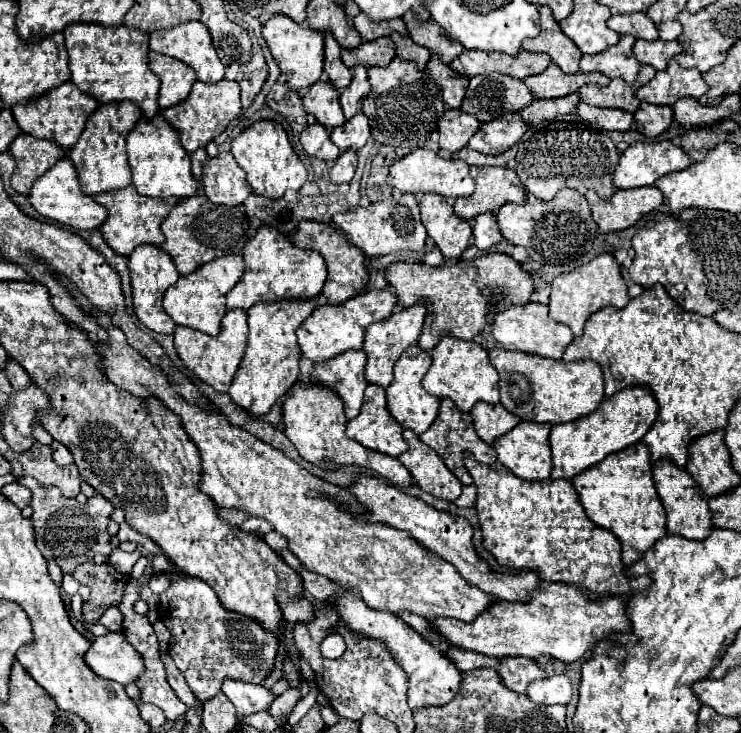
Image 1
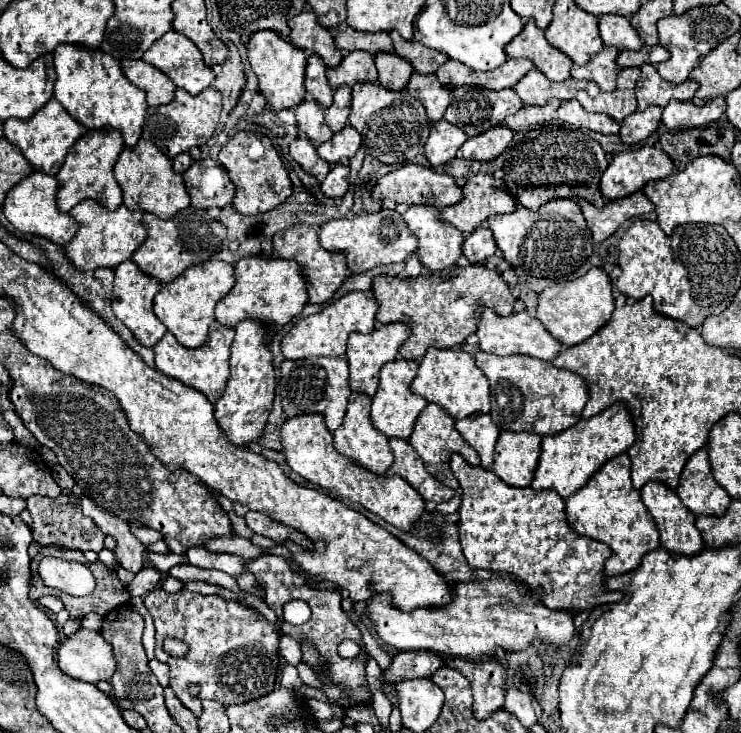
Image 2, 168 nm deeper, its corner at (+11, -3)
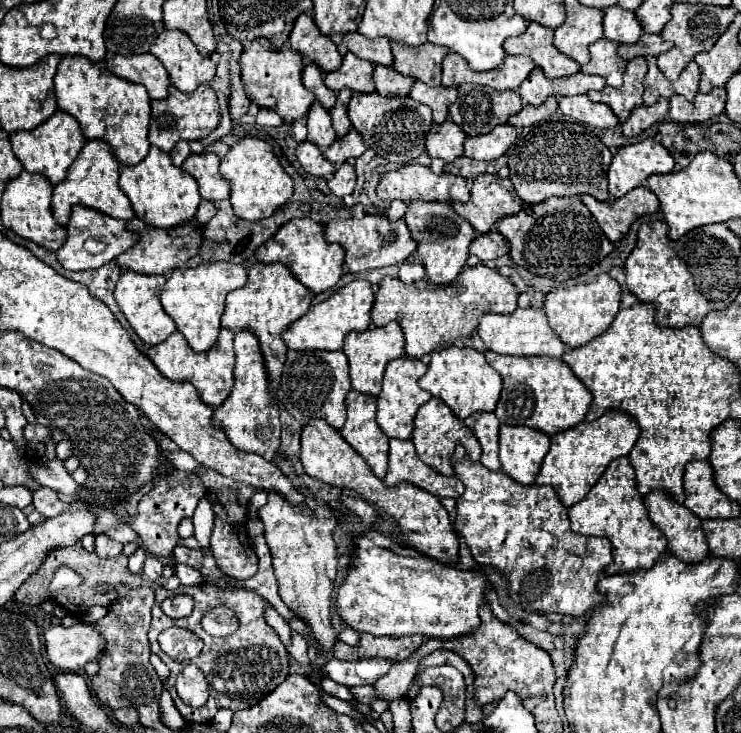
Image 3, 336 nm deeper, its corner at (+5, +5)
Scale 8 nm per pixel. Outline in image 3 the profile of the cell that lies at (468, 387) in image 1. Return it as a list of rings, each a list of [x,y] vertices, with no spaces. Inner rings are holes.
[[[449,346],[431,352],[431,362],[427,374],[419,378],[419,386],[431,392],[435,398],[443,400],[451,412],[465,420],[473,412],[493,412],[501,394],[501,376],[487,364],[485,356],[473,348]]]

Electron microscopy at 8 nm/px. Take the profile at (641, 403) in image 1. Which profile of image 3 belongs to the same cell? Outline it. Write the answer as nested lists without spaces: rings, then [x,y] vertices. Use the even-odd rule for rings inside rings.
[[[605,412],[595,422],[581,422],[571,430],[551,436],[551,450],[543,458],[541,472],[535,478],[535,484],[551,484],[559,500],[571,508],[597,484],[611,460],[627,456],[639,438],[637,422],[623,412]]]

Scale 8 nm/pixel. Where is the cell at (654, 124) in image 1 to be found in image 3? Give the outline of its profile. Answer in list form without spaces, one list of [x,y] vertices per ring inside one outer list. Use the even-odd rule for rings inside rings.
[[[659,100],[653,106],[639,106],[639,108],[631,110],[629,118],[623,122],[623,136],[627,136],[627,138],[637,136],[643,130],[647,130],[649,126],[663,122],[667,118],[667,110],[669,110],[667,100]]]

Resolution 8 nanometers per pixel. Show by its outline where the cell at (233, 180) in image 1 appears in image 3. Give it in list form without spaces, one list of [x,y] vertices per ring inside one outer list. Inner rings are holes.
[[[205,152],[189,154],[187,160],[181,164],[181,168],[185,168],[185,172],[189,172],[197,180],[201,196],[211,202],[229,198],[229,184],[219,174],[219,162],[221,158],[217,154]]]

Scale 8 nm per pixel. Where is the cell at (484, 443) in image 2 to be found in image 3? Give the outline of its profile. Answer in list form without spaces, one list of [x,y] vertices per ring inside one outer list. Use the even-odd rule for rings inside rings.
[[[477,412],[477,414],[471,414],[469,418],[465,418],[465,426],[477,436],[477,440],[481,444],[481,450],[483,450],[481,464],[487,466],[489,470],[501,470],[501,462],[497,458],[497,452],[499,452],[497,416],[493,412]]]

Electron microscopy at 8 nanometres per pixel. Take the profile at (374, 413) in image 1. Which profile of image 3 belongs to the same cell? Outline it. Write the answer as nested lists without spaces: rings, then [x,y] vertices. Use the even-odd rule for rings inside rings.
[[[349,390],[345,398],[347,422],[339,430],[345,442],[371,466],[377,478],[387,474],[387,456],[389,456],[389,438],[383,434],[375,422],[375,396],[359,394]]]

